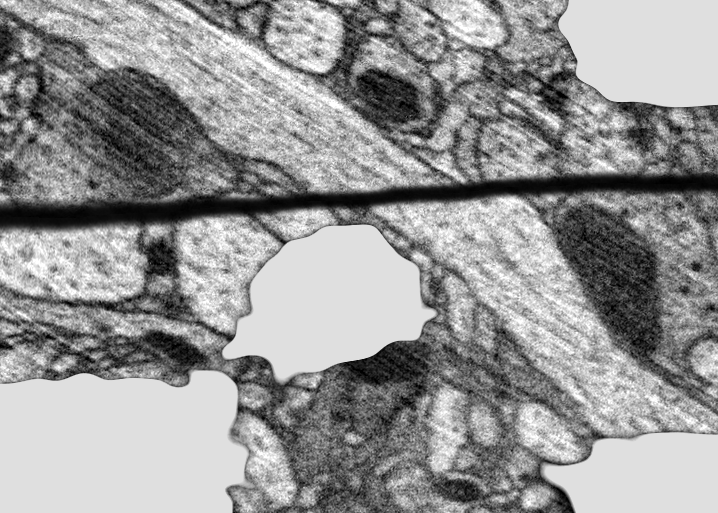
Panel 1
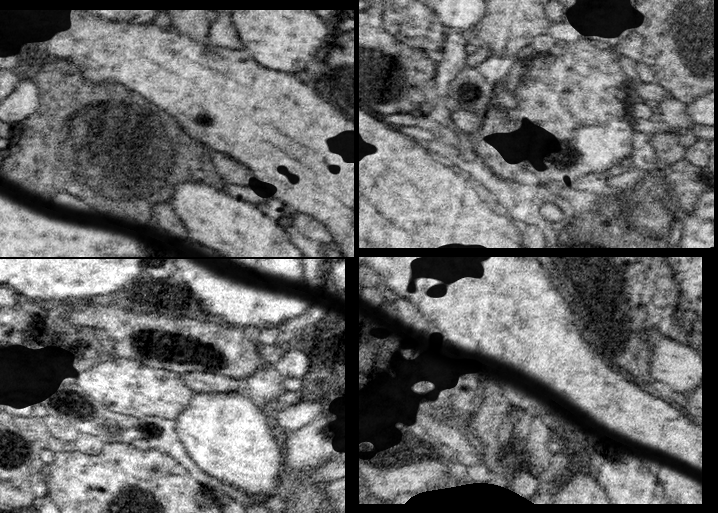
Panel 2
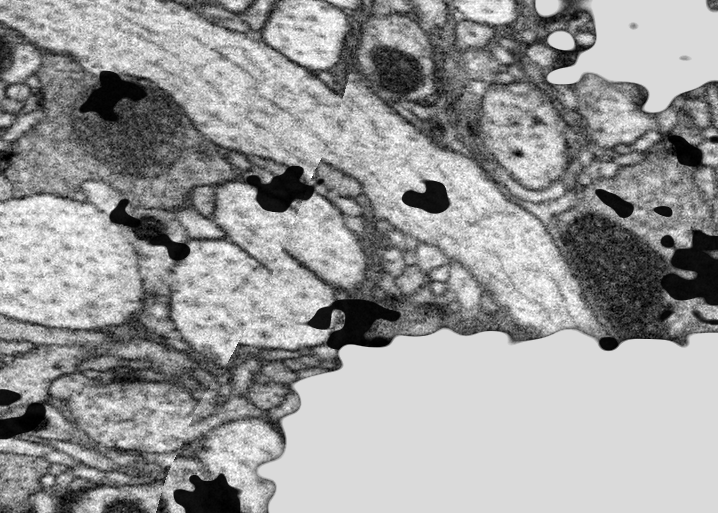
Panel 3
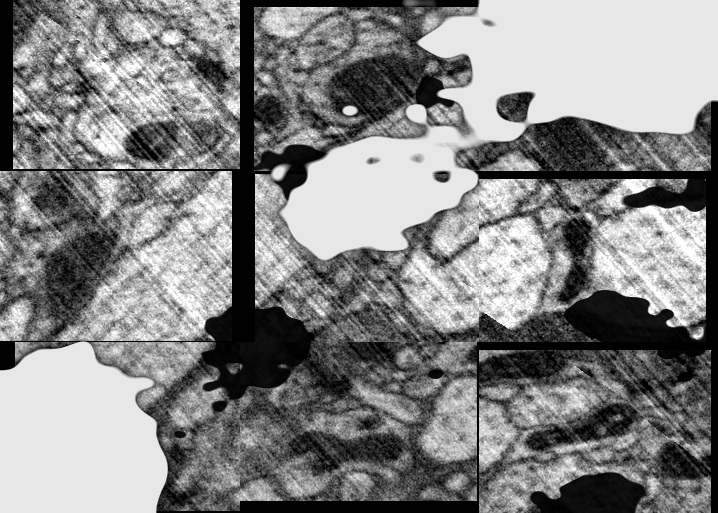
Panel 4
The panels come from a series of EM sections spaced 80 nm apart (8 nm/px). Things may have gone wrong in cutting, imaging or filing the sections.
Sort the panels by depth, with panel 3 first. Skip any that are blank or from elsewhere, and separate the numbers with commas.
3, 1, 2, 4

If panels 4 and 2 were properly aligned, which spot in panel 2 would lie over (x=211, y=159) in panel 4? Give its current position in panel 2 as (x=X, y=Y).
(x=495, y=172)

